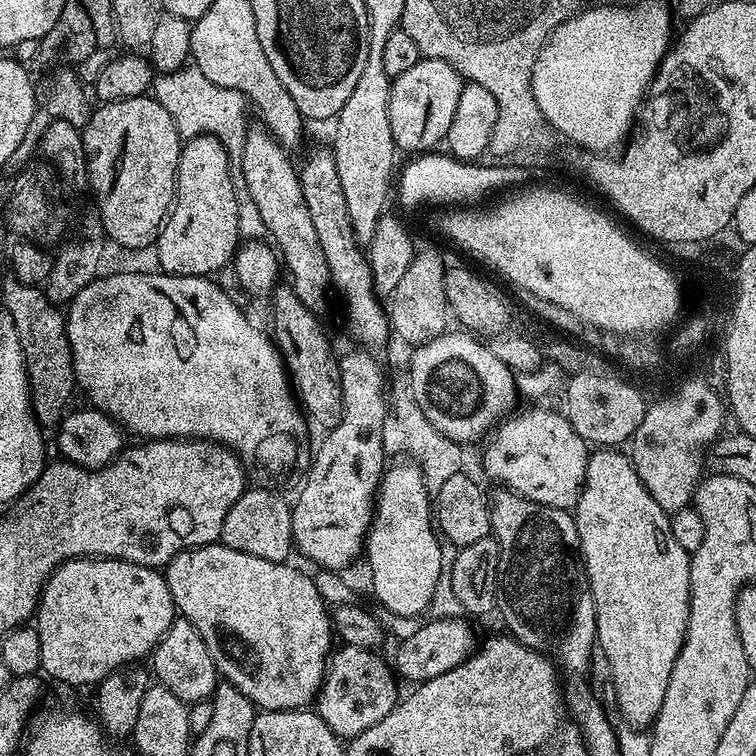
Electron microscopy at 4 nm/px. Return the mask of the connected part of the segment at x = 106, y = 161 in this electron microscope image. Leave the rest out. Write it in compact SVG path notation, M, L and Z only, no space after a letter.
M148 94L135 96L134 98L126 98L125 100L114 100L104 102L99 105L97 112L93 111L87 119L87 123L82 128L84 137L84 160L88 164L88 184L92 192L96 195L96 204L101 224L104 225L104 234L109 241L112 240L116 244L121 244L124 248L144 248L155 245L156 238L163 228L165 220L168 219L168 213L172 211L172 206L176 198L176 171L178 170L178 162L180 161L180 149L182 141L178 130L174 126L174 122L170 118L170 114L166 114L166 110L162 110L162 106Z

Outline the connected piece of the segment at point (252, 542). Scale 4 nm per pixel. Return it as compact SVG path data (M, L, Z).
M249 487L240 495L238 502L230 506L226 522L222 522L219 543L242 550L242 554L254 554L254 558L266 558L275 564L285 563L288 555L294 552L289 501L284 501L278 493L268 488Z

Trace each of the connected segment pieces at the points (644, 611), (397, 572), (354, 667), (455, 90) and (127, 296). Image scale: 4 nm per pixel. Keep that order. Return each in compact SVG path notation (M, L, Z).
M604 446L589 455L588 469L583 477L584 489L580 491L580 496L574 502L574 519L580 539L580 555L584 562L584 572L588 575L588 588L592 591L596 607L596 642L599 651L604 651L604 656L608 659L608 668L612 671L612 684L616 687L616 704L620 707L621 714L624 715L623 723L625 725L644 730L655 721L658 710L662 710L662 700L666 698L666 686L670 682L670 674L674 670L674 662L678 658L686 634L690 614L690 566L692 562L689 552L682 550L682 546L678 546L678 542L674 542L674 534L670 530L668 521L669 513L664 512L662 506L658 506L658 502L654 502L654 498L638 478L631 459L625 453L623 456L620 452L623 451Z
M419 467L396 468L385 471L376 492L376 503L372 513L372 524L366 537L367 571L370 573L370 584L380 599L380 604L396 616L416 616L432 604L436 596L436 587L440 584L440 571L445 571L446 556L440 549L441 537L434 527L434 504L430 499L430 489L424 473Z
M344 644L328 657L324 682L318 693L318 711L326 726L330 726L330 730L341 738L357 736L362 734L362 730L374 726L374 722L382 722L382 718L386 718L386 714L390 714L390 710L398 703L397 677L389 661L387 664L376 655L380 654L367 648Z
M421 58L417 64L410 66L404 74L398 74L390 86L388 113L390 114L390 134L394 138L397 149L410 152L408 154L427 153L435 149L435 144L443 145L448 138L450 122L454 122L454 110L458 110L458 98L462 94L465 81L460 73L455 72L446 62Z
M155 270L156 272L116 272L113 276L101 275L95 280L91 280L85 288L78 290L78 294L72 299L66 308L66 323L68 326L68 341L70 342L70 350L72 351L72 365L74 366L74 374L79 391L84 391L89 396L91 407L105 412L111 420L115 420L121 429L133 432L134 435L140 436L136 438L147 438L148 440L175 440L177 438L195 438L197 440L214 440L218 444L224 445L225 448L239 454L241 457L253 460L256 464L261 464L268 472L284 472L296 460L296 455L300 452L300 439L304 436L304 424L306 425L306 416L302 411L301 405L298 403L298 397L294 391L293 385L290 383L290 372L286 367L280 349L270 339L267 331L259 332L250 321L244 317L244 312L231 300L229 293L221 288L219 283L213 282L211 279L203 276L170 276L163 270Z

